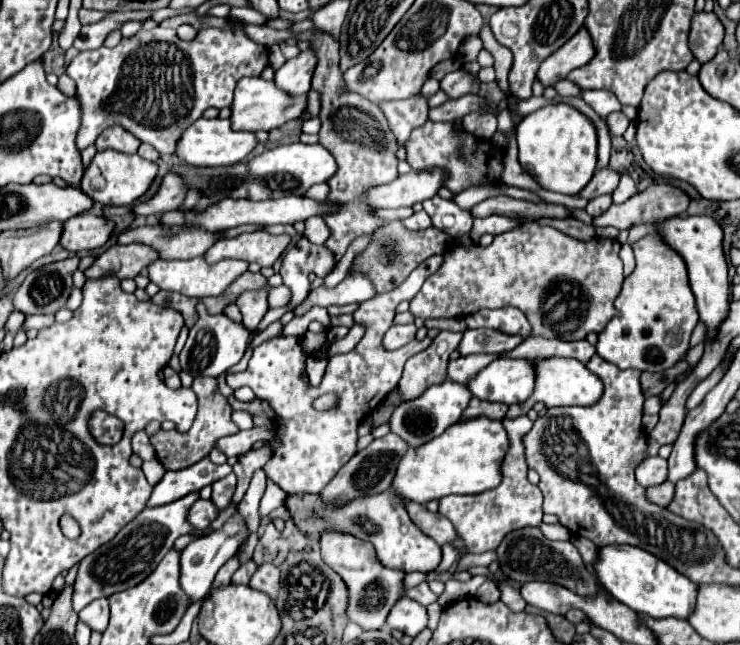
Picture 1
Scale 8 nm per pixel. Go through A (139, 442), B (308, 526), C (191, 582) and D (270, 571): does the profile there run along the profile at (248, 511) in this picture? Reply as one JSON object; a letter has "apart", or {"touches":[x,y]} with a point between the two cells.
{"A":"apart","B":"apart","C":{"touches":[242,523]},"D":"apart"}

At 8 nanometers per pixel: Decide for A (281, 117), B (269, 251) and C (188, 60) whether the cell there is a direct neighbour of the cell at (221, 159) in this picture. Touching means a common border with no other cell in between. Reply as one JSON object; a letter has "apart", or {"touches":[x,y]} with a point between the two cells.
{"A":{"touches":[238,130]},"B":"apart","C":{"touches":[182,132]}}

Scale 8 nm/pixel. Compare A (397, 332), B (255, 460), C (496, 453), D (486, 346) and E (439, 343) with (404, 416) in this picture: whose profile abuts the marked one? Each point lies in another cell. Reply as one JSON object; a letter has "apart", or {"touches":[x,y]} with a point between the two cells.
{"A":"apart","B":"apart","C":{"touches":[436,436]},"D":"apart","E":{"touches":[425,389]}}

